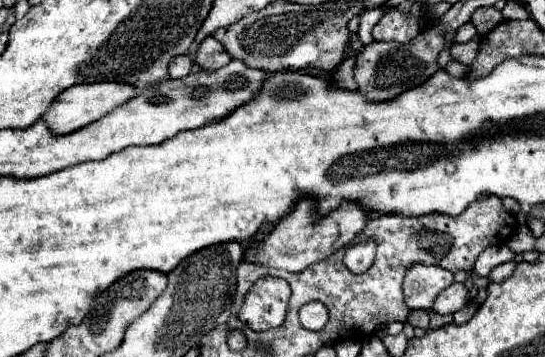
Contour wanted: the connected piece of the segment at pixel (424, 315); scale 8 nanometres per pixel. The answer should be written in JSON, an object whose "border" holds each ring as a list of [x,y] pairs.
{"border":[[[410,310],[406,322],[412,324],[414,328],[424,328],[424,330],[426,330],[430,318],[428,318],[428,312],[426,312],[426,310]]]}

